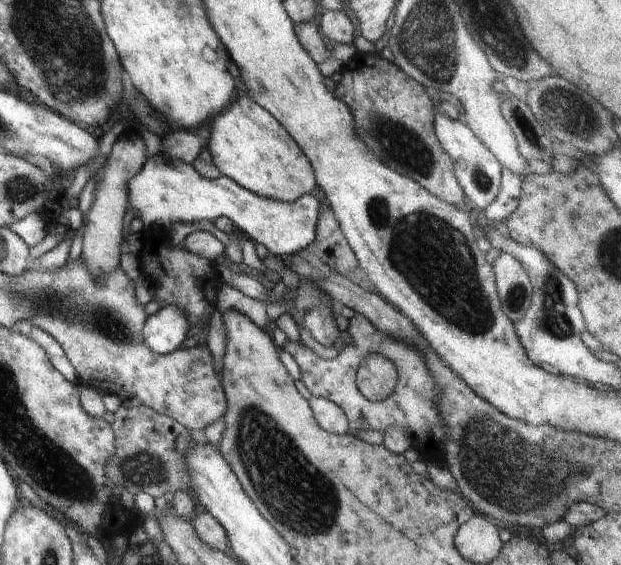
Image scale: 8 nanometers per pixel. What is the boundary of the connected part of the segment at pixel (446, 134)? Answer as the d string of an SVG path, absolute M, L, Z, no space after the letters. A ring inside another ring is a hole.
M434 114L434 129L439 144L453 161L453 170L464 195L469 198L475 212L485 210L495 200L500 189L502 166L487 145L453 114Z

